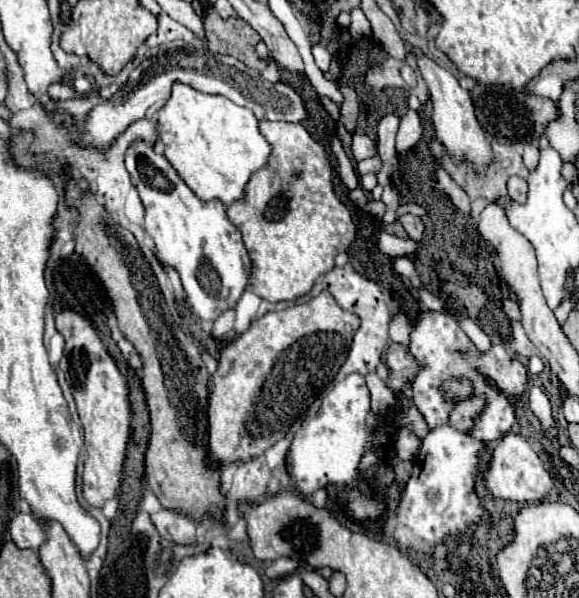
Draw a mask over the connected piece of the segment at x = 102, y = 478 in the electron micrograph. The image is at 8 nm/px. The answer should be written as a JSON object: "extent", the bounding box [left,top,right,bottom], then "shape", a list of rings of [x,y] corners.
{"extent":[56,310,130,508],"shape":[[[62,310],[60,314],[56,314],[56,330],[66,340],[60,370],[64,380],[72,388],[78,416],[84,426],[86,460],[82,474],[82,496],[90,506],[102,508],[106,500],[112,500],[116,496],[126,444],[130,438],[130,404],[126,382],[87,317],[80,316],[74,310]]]}

